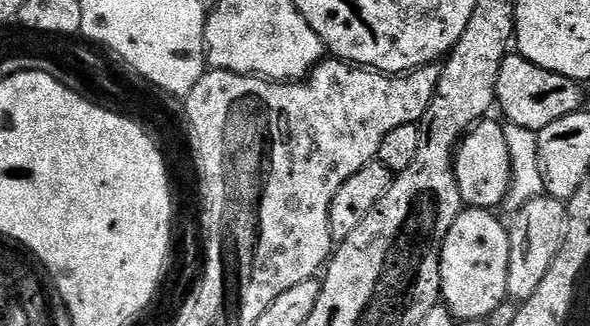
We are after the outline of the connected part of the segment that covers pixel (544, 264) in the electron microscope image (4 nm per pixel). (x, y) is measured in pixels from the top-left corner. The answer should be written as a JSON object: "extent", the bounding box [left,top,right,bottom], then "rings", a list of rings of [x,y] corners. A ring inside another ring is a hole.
{"extent":[508,195,569,303],"rings":[[[549,195],[537,197],[523,209],[517,210],[510,230],[510,270],[508,294],[515,302],[523,303],[537,293],[537,288],[548,275],[553,260],[560,255],[568,235],[569,211],[567,202]]]}

